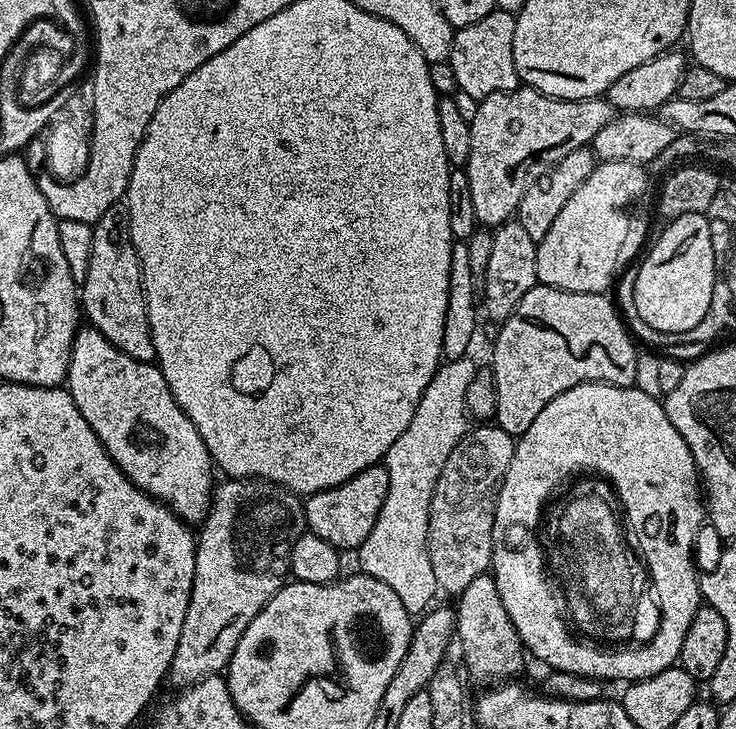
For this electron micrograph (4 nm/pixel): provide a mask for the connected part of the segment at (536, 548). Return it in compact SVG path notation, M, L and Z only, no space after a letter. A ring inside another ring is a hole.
M579 384L558 394L558 398L551 400L540 411L538 418L530 422L530 430L523 432L516 440L514 458L510 458L510 466L504 475L494 510L490 574L498 586L498 598L502 598L502 606L506 606L506 614L510 614L510 622L514 622L514 630L518 630L518 638L527 655L531 659L533 656L534 659L541 660L545 669L553 672L601 682L654 678L654 674L662 674L662 670L673 667L680 659L686 630L690 630L690 622L694 622L694 614L702 606L700 576L696 572L695 562L692 561L692 547L696 544L700 523L705 523L705 520L706 504L702 499L700 473L696 471L696 463L682 434L674 430L670 418L666 418L663 403L657 397L646 394L635 386L623 388L613 384ZM579 472L597 472L616 487L627 535L634 548L636 543L636 548L648 567L652 588L656 591L660 625L657 626L656 633L637 648L605 646L579 635L572 636L573 629L566 615L565 597L546 571L546 552L538 531L546 512L544 503L551 498L552 491L563 480L568 480Z

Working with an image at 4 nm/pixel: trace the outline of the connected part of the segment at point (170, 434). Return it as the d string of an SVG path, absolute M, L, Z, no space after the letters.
M84 326L72 343L66 389L74 398L74 406L82 410L82 418L90 422L90 430L98 434L98 442L102 442L106 454L110 454L130 482L170 508L185 524L196 526L205 520L212 504L214 465L198 430L194 430L194 422L174 402L174 394L170 394L170 386L166 386L166 378L155 363L122 354L97 328Z

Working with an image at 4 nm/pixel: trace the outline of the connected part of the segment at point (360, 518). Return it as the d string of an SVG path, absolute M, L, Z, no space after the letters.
M383 463L370 466L362 470L362 474L354 474L342 486L315 492L313 496L304 500L304 523L307 531L318 534L330 546L341 550L359 549L370 530L374 530L374 522L378 522L378 514L382 510L382 502L386 502L384 476L388 473Z

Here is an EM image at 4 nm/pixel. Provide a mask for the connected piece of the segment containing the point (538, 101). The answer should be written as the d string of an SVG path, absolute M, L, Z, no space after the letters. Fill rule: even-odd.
M521 86L509 92L495 92L484 100L479 101L474 118L470 122L470 158L466 165L468 181L470 182L470 198L474 198L474 214L476 215L477 225L492 230L503 224L505 220L513 219L516 207L522 202L522 194L527 190L528 185L532 184L537 176L547 172L553 164L558 163L562 158L566 158L566 154L570 154L570 150L589 147L594 134L598 134L598 130L602 130L602 126L606 126L606 122L610 122L613 115L614 109L612 105L608 103L607 99L599 96L586 98L585 100L559 100L527 86Z

